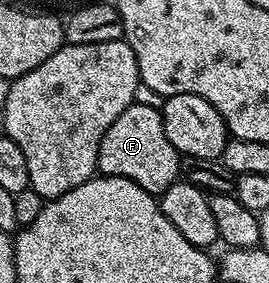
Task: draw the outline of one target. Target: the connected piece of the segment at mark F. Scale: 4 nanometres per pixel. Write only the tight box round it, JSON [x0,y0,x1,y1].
[96,104,182,194]

